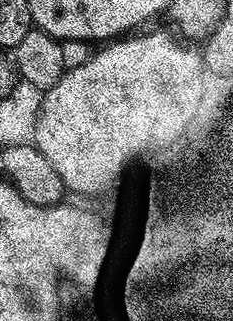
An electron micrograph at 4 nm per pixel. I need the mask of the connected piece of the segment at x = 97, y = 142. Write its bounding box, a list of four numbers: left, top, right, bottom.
[33,31,204,196]

